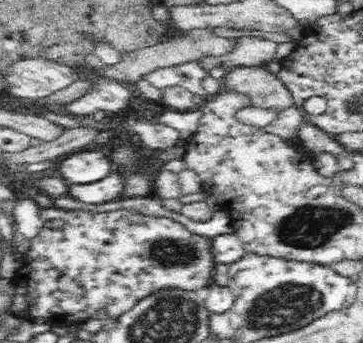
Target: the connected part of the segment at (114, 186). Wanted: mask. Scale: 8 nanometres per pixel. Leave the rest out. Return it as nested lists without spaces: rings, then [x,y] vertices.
[[[112,172],[106,178],[90,184],[70,185],[68,195],[84,203],[100,204],[117,200],[124,190],[126,176],[122,172]]]

